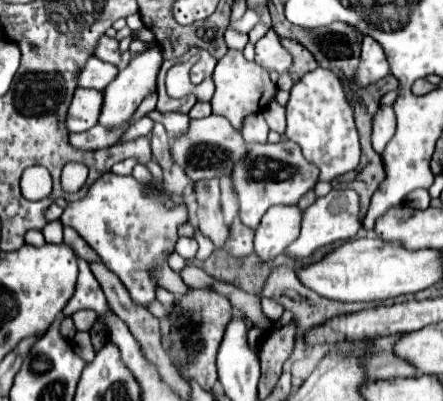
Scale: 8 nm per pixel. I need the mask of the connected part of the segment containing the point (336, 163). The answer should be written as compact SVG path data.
M322 67L306 73L290 91L286 105L288 127L286 137L300 145L308 163L320 169L318 181L332 181L346 171L352 171L360 159L360 143L354 127L354 109L348 103L342 81L332 71Z

